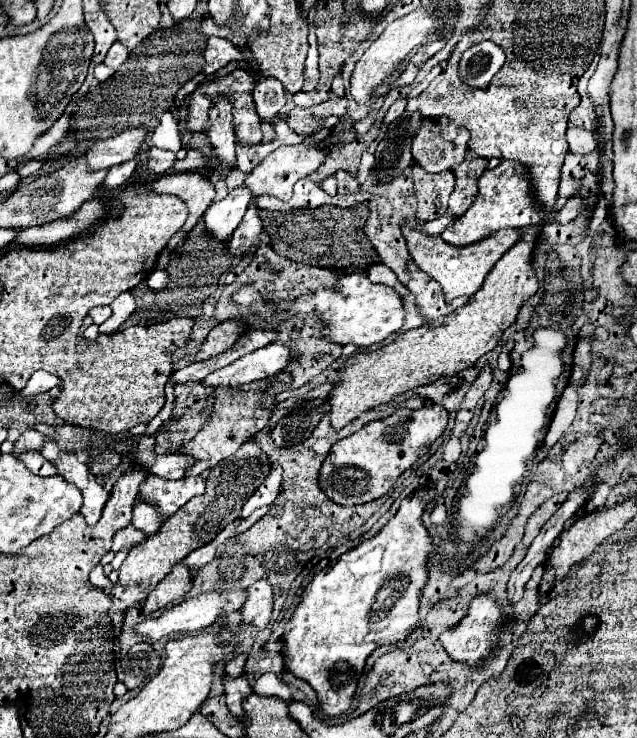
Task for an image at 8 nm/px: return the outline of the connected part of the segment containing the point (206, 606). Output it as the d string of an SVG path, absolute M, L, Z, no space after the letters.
M235 590L235 592L209 592L209 594L201 594L197 598L187 598L185 602L165 610L159 618L147 618L143 622L139 622L135 626L135 636L139 640L147 640L147 642L157 642L161 638L179 638L179 636L185 636L185 634L193 634L193 632L199 632L207 626L211 626L215 622L215 618L225 610L225 606L233 602L233 610L239 610L241 604L245 602L245 590Z

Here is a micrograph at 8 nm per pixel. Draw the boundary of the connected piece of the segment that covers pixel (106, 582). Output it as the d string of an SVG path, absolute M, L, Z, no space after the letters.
M97 564L97 566L91 570L89 581L92 585L102 589L112 584L108 577L104 575L103 566L101 566L101 564Z

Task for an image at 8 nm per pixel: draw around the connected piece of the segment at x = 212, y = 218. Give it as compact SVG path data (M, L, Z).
M237 188L229 192L227 198L213 202L203 220L205 220L205 230L215 242L225 242L231 238L233 230L239 226L243 220L243 214L247 210L247 204L251 200L251 192L247 188Z

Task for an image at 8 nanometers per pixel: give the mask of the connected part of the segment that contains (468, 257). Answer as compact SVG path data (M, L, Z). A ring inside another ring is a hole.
M403 228L403 236L407 240L407 248L409 248L409 254L413 256L415 264L441 284L447 300L453 300L457 296L471 298L481 288L485 276L499 262L499 258L513 244L517 244L521 240L519 230L499 230L479 242L473 242L467 246L451 246L451 244L443 242L441 238L429 238L429 236L415 232L415 230L409 230L409 228Z

